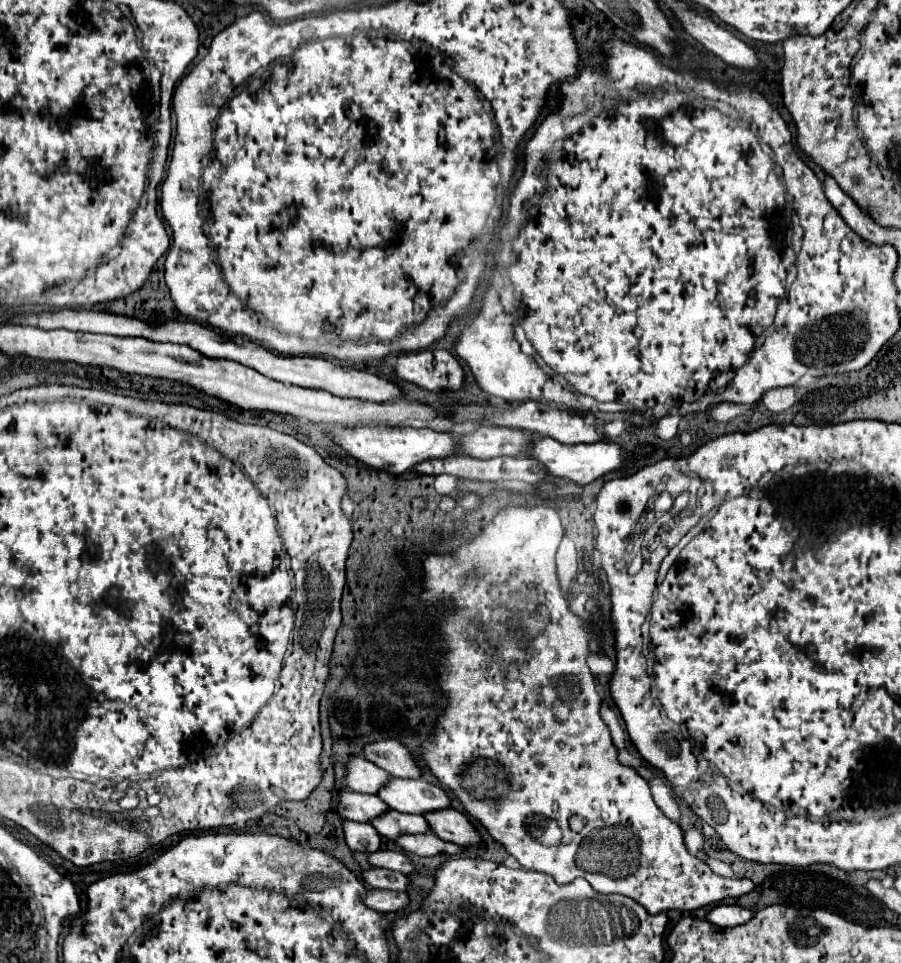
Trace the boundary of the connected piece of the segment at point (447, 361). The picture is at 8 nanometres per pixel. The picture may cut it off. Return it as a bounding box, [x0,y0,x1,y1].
[392,350,464,392]

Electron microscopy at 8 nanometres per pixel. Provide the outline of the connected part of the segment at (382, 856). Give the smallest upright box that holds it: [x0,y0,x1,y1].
[368,850,414,874]

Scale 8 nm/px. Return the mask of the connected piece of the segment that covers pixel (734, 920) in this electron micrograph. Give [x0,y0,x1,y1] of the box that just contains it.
[706,904,752,928]

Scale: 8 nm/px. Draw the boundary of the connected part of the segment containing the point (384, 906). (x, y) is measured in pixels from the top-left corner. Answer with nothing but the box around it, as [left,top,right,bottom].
[362,890,408,912]

